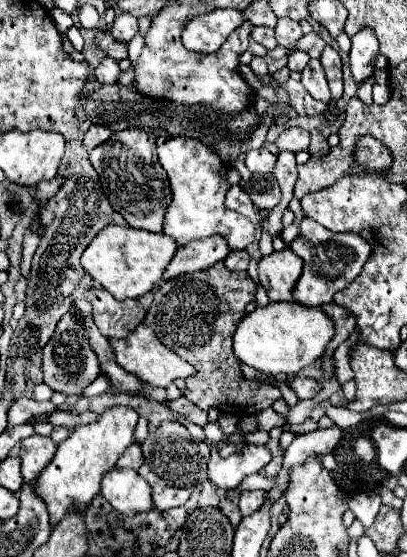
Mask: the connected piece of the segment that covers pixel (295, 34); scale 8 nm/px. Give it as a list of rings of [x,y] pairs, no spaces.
[[[285,17],[285,19],[279,19],[279,23],[275,25],[275,37],[281,47],[291,51],[291,49],[295,49],[297,41],[303,37],[303,31],[297,21]]]

